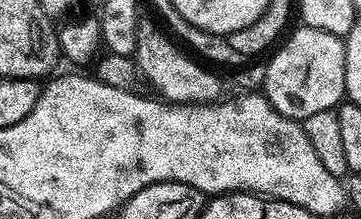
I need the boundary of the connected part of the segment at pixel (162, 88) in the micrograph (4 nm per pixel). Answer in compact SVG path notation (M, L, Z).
M147 21L139 24L139 44L135 46L133 60L138 68L138 74L152 87L154 94L160 100L168 103L194 105L197 103L214 103L220 98L223 83L214 75L214 70L208 69L202 62L196 61L190 54L182 55L176 44L166 34L162 35L153 24Z

